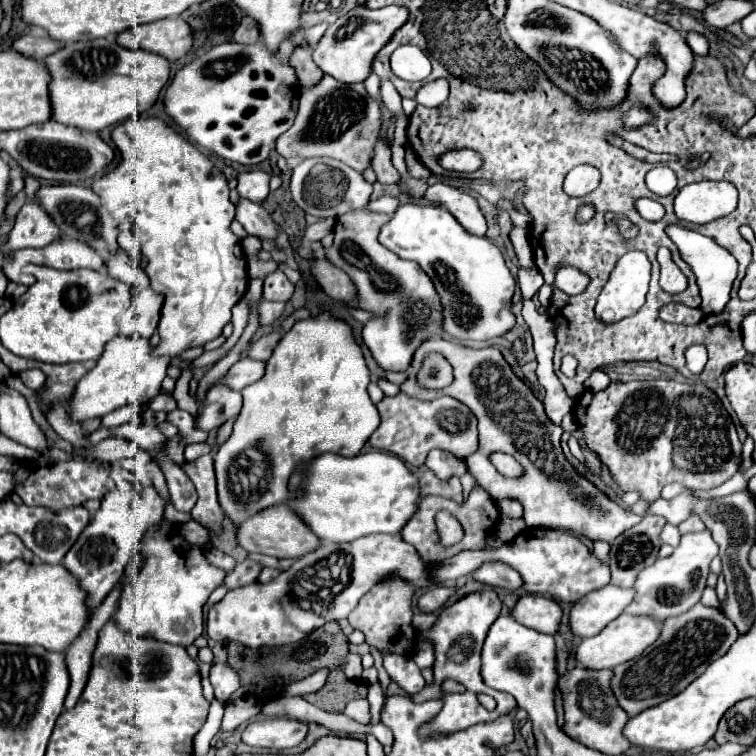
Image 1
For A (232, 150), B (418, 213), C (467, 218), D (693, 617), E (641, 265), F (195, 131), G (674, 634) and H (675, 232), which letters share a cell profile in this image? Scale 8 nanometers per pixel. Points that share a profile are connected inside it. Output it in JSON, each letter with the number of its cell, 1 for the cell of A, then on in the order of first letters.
{"A":1,"B":2,"C":3,"D":4,"E":5,"F":1,"G":4,"H":6}

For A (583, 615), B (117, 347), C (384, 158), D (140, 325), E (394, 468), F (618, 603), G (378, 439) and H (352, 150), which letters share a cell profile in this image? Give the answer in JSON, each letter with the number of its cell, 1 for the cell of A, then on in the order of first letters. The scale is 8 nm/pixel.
{"A":1,"B":2,"C":3,"D":4,"E":5,"F":1,"G":6,"H":7}

